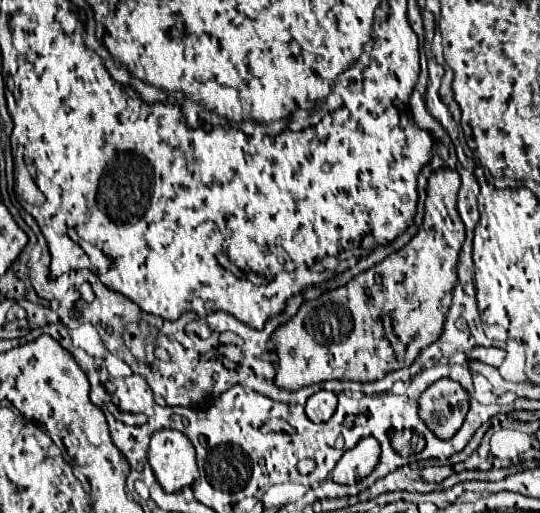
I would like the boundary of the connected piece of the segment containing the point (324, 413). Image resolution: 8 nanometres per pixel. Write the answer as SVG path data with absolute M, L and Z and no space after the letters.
M323 389L307 399L305 411L313 423L321 423L331 419L331 415L335 413L335 407L337 407L337 395L333 391Z

